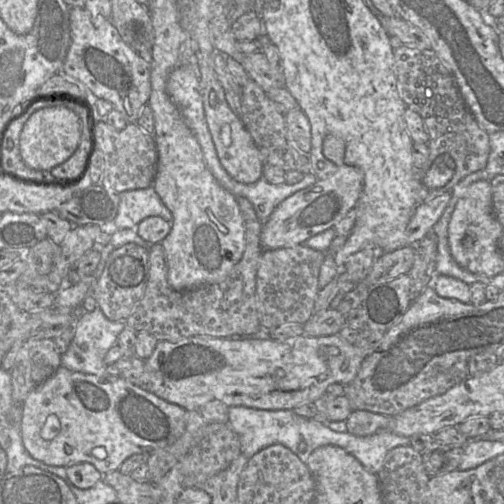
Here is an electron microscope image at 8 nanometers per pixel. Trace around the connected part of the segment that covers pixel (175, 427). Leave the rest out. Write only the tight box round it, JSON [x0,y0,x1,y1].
[20,366,186,474]

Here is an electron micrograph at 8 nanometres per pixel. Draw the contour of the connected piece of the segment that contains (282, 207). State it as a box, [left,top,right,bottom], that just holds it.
[260,164,364,251]

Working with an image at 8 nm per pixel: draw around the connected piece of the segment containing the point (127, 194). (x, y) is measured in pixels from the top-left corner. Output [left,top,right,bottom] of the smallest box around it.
[112,186,172,229]

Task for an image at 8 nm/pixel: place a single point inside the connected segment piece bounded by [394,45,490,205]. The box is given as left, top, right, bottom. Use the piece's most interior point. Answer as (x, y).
(458, 146)

